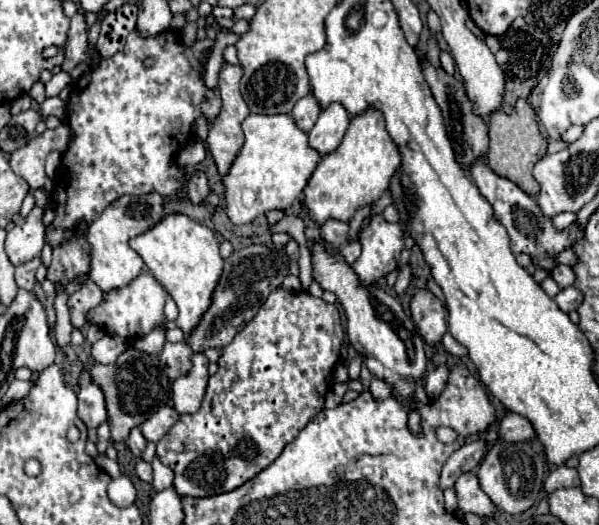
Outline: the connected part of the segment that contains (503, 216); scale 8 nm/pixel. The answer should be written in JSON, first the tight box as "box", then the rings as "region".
{"box":[470,157,580,269],"region":[[[484,157],[476,159],[470,165],[470,177],[474,179],[474,183],[478,185],[480,193],[492,203],[494,207],[494,215],[502,221],[502,225],[506,227],[508,235],[510,235],[510,247],[514,253],[528,253],[532,257],[532,261],[536,263],[536,267],[544,267],[544,269],[552,269],[552,255],[560,253],[562,249],[572,247],[572,243],[580,237],[580,229],[574,225],[570,225],[564,231],[556,231],[552,227],[552,221],[548,217],[542,215],[540,207],[536,205],[534,197],[526,195],[520,187],[516,187],[516,183],[512,183],[510,179],[504,179],[500,175],[496,175]]]}

